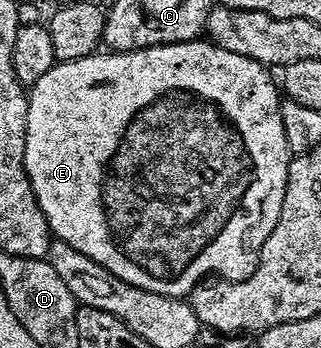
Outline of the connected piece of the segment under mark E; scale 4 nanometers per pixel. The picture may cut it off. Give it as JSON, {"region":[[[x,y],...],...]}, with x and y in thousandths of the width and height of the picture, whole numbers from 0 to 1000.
{"region":[[[632,109],[564,121],[561,126],[480,129],[470,138],[427,141],[421,149],[308,144],[265,167],[174,178],[150,207],[128,213],[128,224],[115,224],[109,241],[93,244],[84,293],[84,359],[78,362],[78,454],[72,457],[78,489],[90,500],[90,523],[103,534],[103,557],[140,615],[168,687],[215,695],[215,707],[227,707],[227,718],[252,718],[252,730],[290,741],[290,753],[327,764],[327,776],[364,787],[364,799],[377,799],[414,822],[439,822],[439,833],[477,833],[489,845],[514,845],[517,851],[579,853],[632,802],[654,796],[660,787],[679,787],[704,807],[776,799],[776,787],[788,787],[788,776],[807,761],[813,707],[826,707],[838,672],[850,672],[850,649],[863,649],[869,618],[875,615],[875,592],[888,569],[888,546],[894,543],[900,428],[888,397],[888,362],[875,351],[875,316],[869,313],[875,264],[863,250],[860,233],[854,241],[844,233],[841,213],[832,207],[841,204],[822,187],[804,184],[788,167],[763,167],[751,155],[726,155],[713,144],[682,138],[673,126],[654,124]]]}

